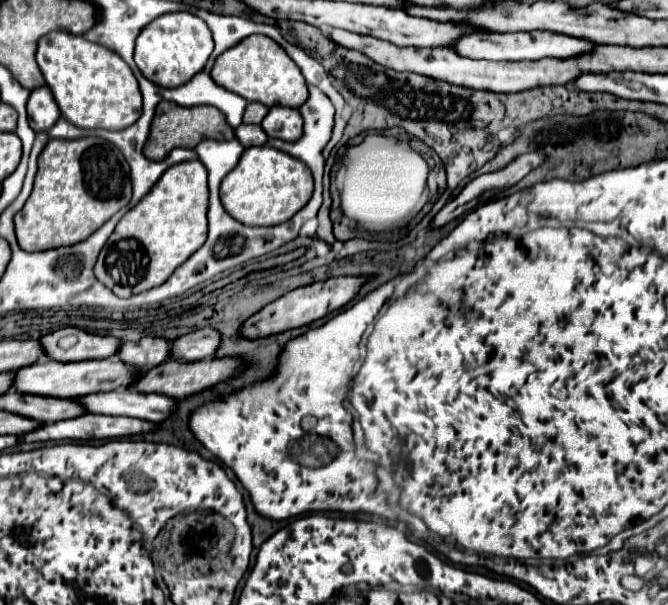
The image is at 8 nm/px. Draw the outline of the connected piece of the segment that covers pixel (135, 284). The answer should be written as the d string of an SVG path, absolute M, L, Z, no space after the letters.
M200 160L180 162L168 168L156 188L118 222L98 256L94 268L96 278L120 298L130 298L164 284L206 242L208 196L208 176Z

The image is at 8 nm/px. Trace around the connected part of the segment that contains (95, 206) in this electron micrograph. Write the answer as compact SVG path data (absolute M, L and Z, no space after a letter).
M78 138L78 140L50 140L38 158L38 174L34 190L24 204L22 212L14 216L18 244L26 252L42 252L60 246L72 246L86 240L104 222L108 222L118 210L122 210L132 198L130 166L122 152L102 138Z

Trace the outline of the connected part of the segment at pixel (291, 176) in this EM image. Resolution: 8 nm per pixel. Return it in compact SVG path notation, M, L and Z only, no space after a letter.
M272 146L244 150L236 168L222 180L220 198L228 214L248 226L276 226L302 210L314 192L308 166L298 158Z

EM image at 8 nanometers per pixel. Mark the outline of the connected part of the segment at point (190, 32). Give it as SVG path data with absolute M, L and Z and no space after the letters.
M172 12L172 14L164 14L156 18L152 24L148 24L140 32L136 40L134 60L140 72L150 82L164 88L176 88L188 82L206 66L212 50L214 50L212 32L204 20L200 20L198 16L190 12Z

